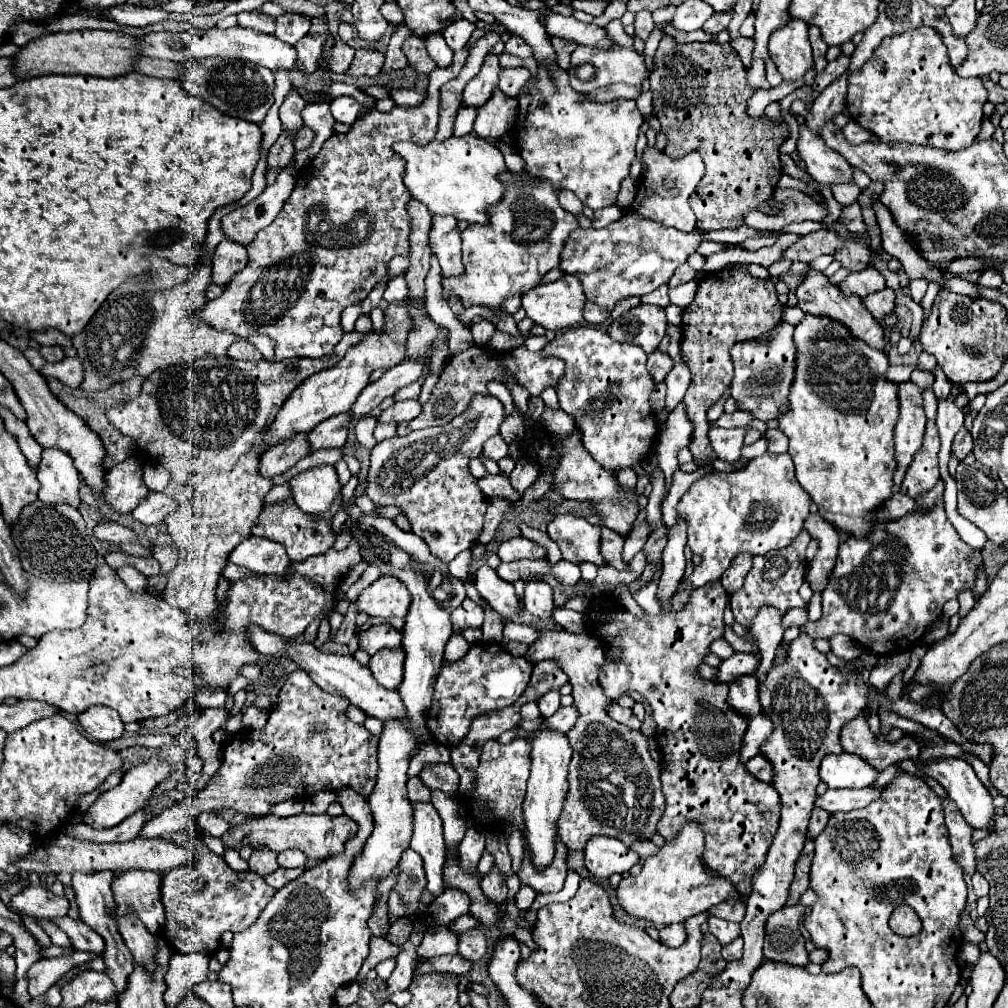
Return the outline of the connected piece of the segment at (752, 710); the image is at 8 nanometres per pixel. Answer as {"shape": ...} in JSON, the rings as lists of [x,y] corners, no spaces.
{"shape":[[[742,676],[740,680],[732,682],[730,694],[728,694],[728,708],[746,718],[760,714],[756,684],[758,684],[758,680],[754,676]]]}

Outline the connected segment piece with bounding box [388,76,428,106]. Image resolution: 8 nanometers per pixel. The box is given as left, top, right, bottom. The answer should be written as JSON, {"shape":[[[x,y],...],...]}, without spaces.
{"shape":[[[418,76],[416,88],[414,90],[404,90],[404,88],[388,88],[390,98],[398,106],[416,106],[422,104],[426,98],[426,86],[428,86],[428,76]]]}

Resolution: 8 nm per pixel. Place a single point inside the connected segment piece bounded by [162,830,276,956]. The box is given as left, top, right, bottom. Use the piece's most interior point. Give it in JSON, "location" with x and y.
{"location":[203,901]}

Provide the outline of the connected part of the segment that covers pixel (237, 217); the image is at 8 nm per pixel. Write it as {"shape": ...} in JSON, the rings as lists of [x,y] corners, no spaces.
{"shape":[[[278,174],[276,182],[268,186],[256,200],[242,208],[228,212],[222,218],[224,234],[236,244],[248,246],[260,230],[264,230],[278,216],[286,198],[292,194],[294,174]]]}

